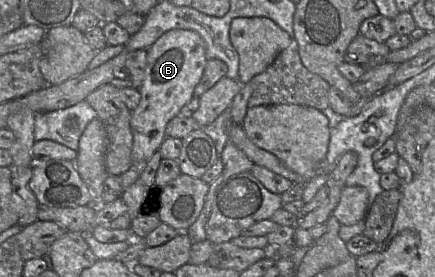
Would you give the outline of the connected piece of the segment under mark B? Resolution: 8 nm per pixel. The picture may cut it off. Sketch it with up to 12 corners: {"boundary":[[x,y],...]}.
{"boundary":[[193,30],[147,49],[131,112],[140,171],[192,100],[207,61]]}

